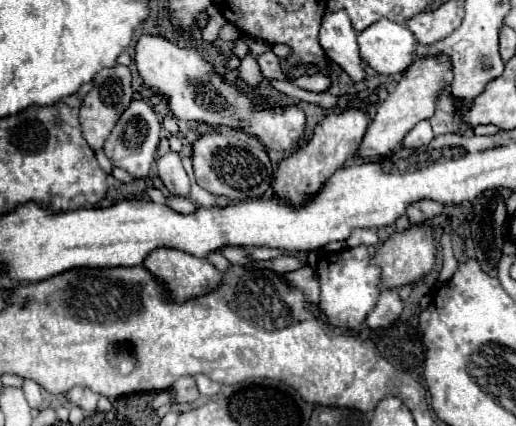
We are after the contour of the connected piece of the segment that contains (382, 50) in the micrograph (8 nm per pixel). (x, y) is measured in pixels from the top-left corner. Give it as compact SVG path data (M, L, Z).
M379 19L357 35L361 57L381 75L405 73L415 59L417 39L407 25Z

